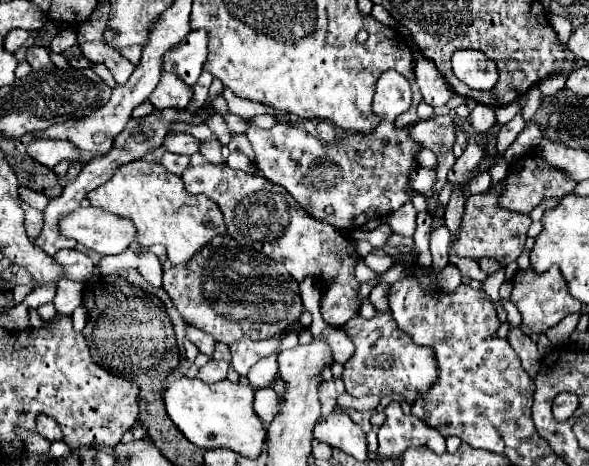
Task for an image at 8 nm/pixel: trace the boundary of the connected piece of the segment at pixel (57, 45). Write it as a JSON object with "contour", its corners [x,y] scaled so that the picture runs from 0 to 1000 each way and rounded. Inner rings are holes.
{"contour":[[[107,62],[93,75],[93,84],[87,88],[87,109],[90,114],[110,114],[117,109],[124,97],[131,92],[131,75],[124,62]]]}

